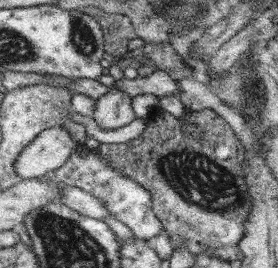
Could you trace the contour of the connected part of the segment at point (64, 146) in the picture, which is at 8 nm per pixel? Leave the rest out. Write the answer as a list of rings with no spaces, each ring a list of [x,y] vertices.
[[[61,126],[49,128],[21,152],[17,173],[24,179],[53,175],[78,148],[68,130]]]

